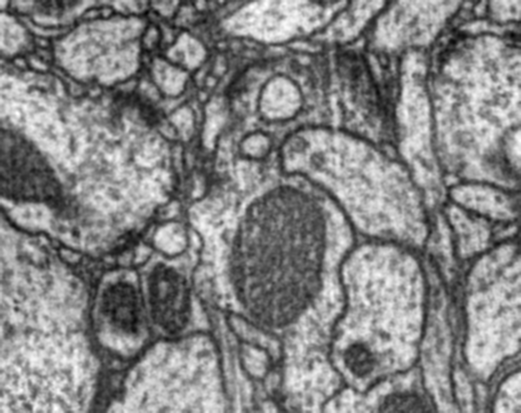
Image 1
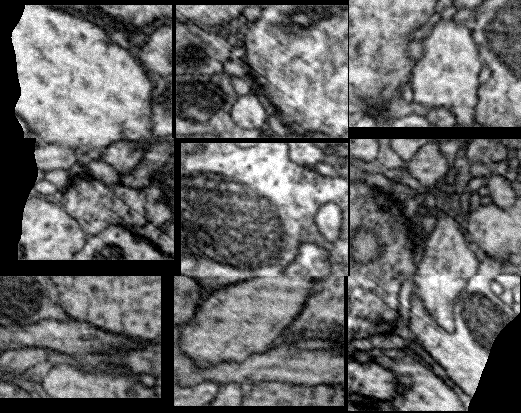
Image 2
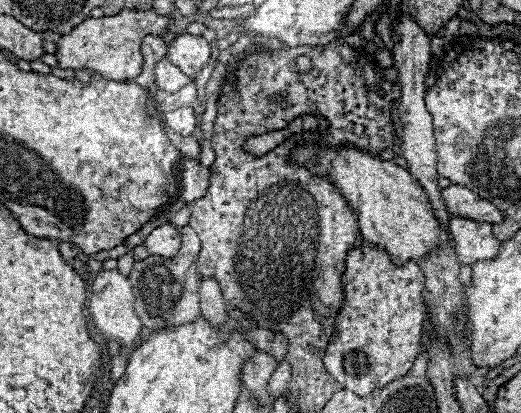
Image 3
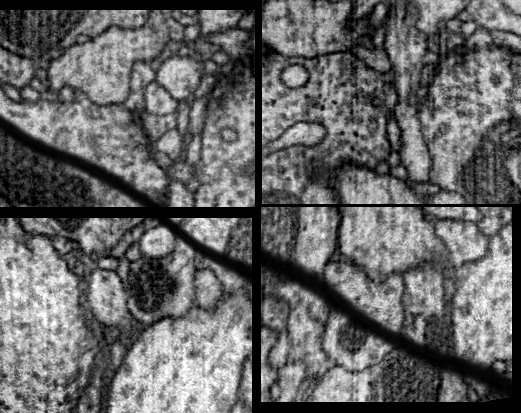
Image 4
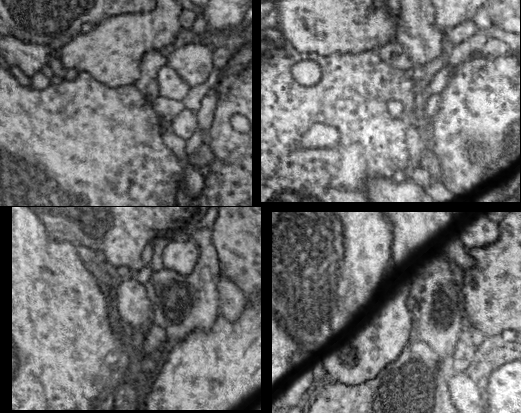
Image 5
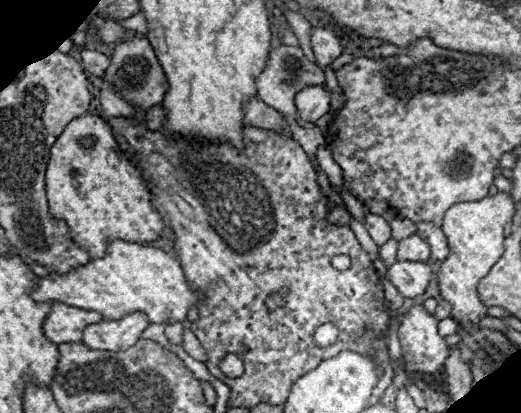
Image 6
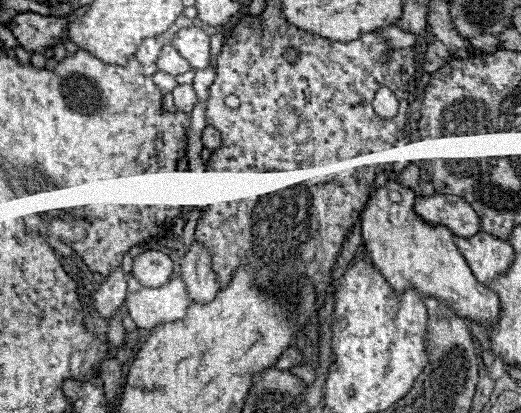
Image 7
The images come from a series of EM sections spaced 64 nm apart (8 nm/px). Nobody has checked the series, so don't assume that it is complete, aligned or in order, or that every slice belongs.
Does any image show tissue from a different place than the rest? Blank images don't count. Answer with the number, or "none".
none

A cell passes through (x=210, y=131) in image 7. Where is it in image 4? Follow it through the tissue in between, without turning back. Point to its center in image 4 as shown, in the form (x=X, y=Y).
(x=183, y=171)

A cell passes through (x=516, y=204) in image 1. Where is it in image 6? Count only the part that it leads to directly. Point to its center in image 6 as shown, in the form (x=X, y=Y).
(x=120, y=335)

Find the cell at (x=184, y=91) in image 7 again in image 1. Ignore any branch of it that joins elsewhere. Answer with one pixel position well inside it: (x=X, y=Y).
(x=184, y=119)

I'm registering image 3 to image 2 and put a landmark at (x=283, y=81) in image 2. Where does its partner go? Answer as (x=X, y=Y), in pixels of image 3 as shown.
(x=129, y=211)

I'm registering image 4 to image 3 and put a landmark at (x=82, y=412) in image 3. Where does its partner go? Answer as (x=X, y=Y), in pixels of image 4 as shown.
(x=79, y=410)

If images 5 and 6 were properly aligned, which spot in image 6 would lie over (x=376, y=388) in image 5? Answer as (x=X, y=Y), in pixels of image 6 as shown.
(x=43, y=137)

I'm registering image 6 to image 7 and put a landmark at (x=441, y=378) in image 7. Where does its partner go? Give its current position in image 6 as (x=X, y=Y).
(x=30, y=210)

